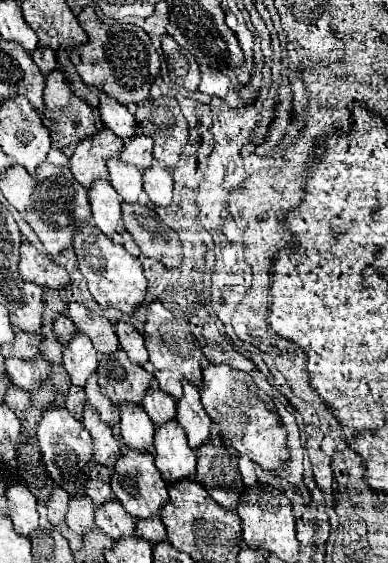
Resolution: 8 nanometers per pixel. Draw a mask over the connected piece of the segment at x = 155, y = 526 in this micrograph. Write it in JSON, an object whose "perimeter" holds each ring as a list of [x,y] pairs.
{"perimeter":[[[159,516],[155,518],[149,518],[149,520],[137,520],[137,528],[135,528],[135,534],[151,544],[161,544],[161,542],[167,542],[167,530],[161,522]]]}

